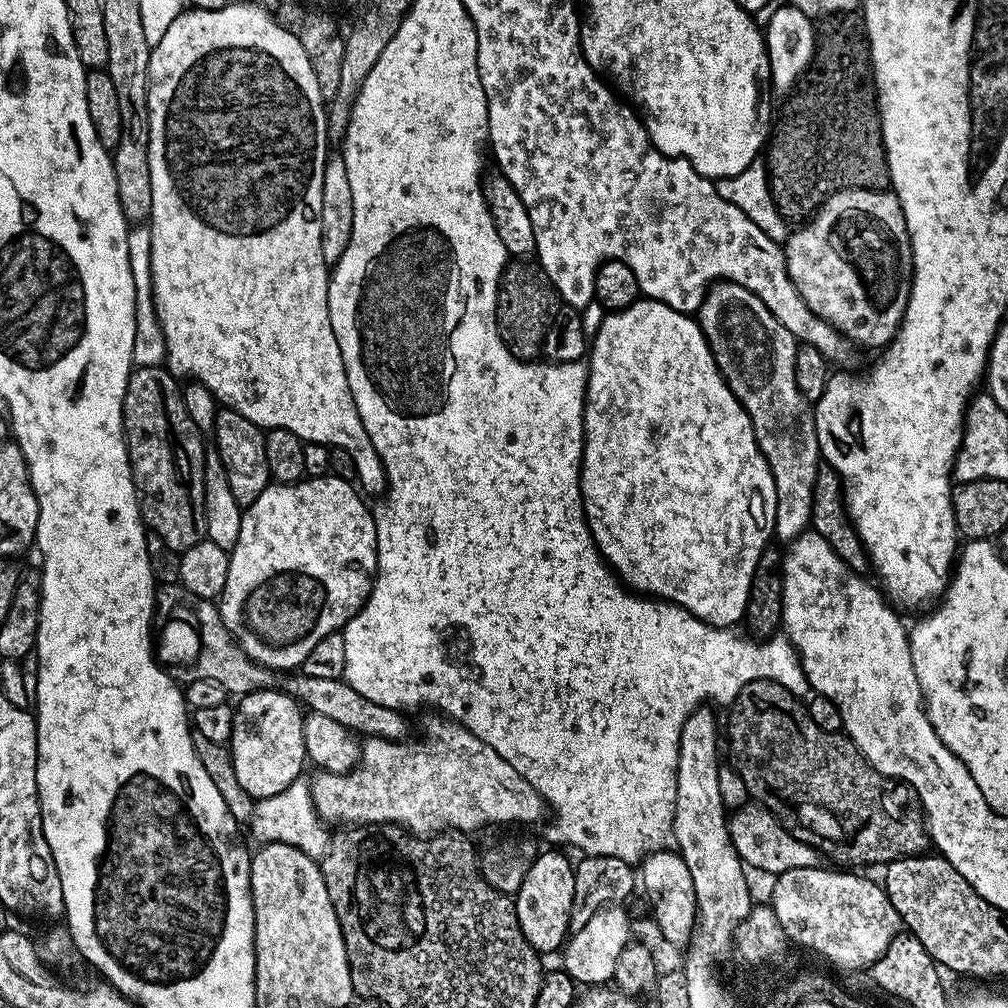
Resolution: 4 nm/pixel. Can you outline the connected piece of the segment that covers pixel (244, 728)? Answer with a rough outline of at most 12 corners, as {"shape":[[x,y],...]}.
{"shape":[[276,686],[239,697],[230,751],[253,801],[306,765],[300,701]]}

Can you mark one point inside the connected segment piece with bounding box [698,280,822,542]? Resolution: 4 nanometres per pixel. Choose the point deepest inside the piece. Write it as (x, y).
(755, 354)

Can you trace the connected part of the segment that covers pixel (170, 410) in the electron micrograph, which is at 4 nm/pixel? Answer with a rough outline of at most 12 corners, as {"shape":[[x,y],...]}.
{"shape":[[133,367],[124,440],[145,525],[205,539],[202,430],[167,367]]}

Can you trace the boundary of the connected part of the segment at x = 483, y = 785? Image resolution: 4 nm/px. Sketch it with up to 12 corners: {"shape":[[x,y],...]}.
{"shape":[[436,714],[424,744],[363,741],[317,771],[332,826],[417,836],[536,824],[542,794]]}

